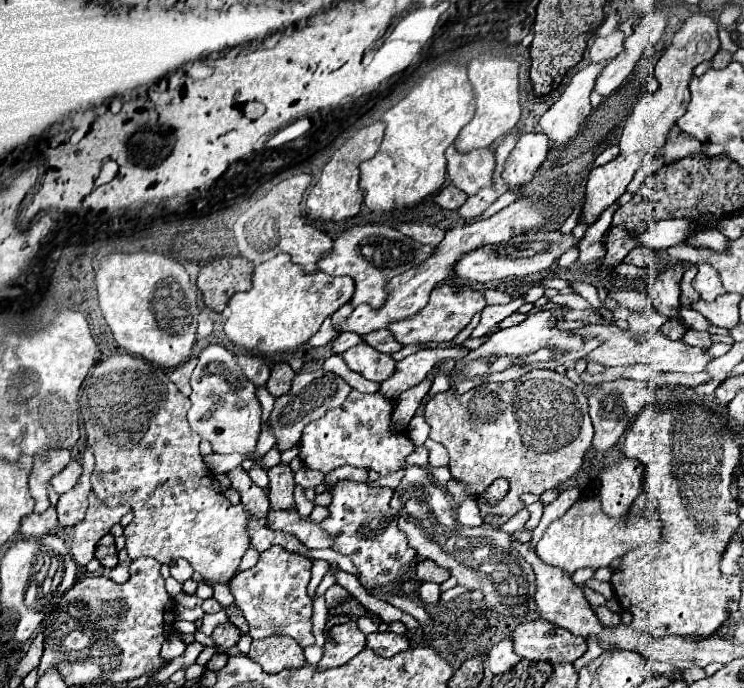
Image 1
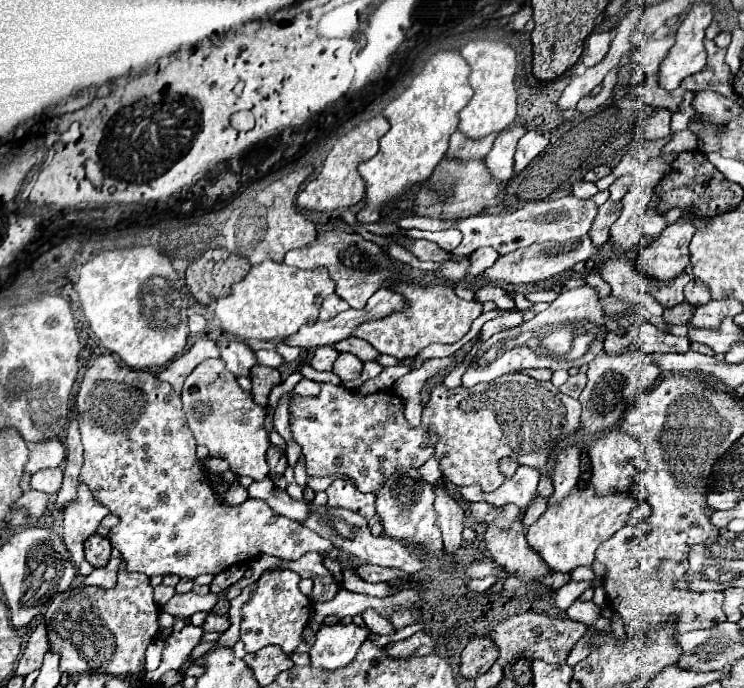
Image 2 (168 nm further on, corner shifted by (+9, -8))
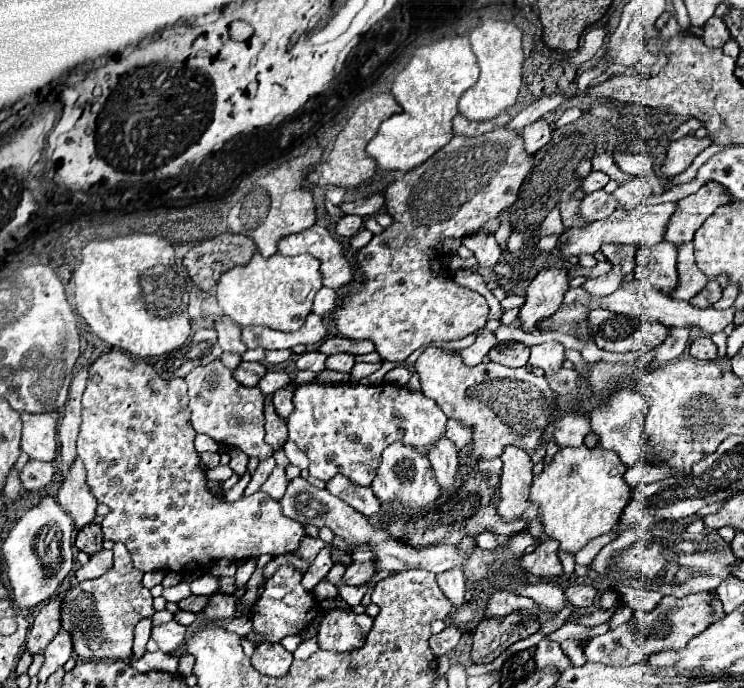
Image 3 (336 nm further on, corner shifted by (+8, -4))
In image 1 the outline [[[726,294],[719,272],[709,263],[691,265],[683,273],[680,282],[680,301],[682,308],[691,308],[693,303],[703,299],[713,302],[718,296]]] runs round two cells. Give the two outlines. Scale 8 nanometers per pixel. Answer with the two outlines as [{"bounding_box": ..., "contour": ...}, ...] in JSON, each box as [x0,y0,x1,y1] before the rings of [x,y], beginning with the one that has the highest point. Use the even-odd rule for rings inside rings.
[{"bounding_box":[693,263,726,302],"contour":[[[699,263],[697,276],[693,279],[693,286],[706,302],[713,302],[718,296],[726,294],[719,272],[709,263]]]},{"bounding_box":[680,265,701,308],"contour":[[[691,265],[690,268],[687,268],[685,273],[683,273],[680,282],[680,301],[682,308],[691,308],[693,303],[696,303],[701,299],[701,295],[693,286],[693,279],[697,276],[697,272],[698,269],[696,266]]]}]

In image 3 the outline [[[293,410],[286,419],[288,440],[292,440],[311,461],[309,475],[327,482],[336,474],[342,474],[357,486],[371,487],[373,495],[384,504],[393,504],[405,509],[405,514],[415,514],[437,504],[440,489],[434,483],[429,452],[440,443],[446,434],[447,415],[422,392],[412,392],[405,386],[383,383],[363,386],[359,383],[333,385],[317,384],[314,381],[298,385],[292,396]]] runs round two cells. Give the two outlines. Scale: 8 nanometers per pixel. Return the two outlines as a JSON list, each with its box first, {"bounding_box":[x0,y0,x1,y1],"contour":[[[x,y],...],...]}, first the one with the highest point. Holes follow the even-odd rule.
[{"bounding_box":[286,381,447,487],"contour":[[[314,381],[298,385],[292,396],[293,410],[286,419],[288,440],[292,440],[311,461],[309,475],[327,482],[336,474],[342,474],[357,486],[370,487],[381,464],[383,450],[393,443],[413,447],[414,451],[429,456],[433,447],[446,434],[447,415],[422,392],[412,392],[405,386],[383,383],[363,386],[359,383],[333,385],[317,384]]]},{"bounding_box":[370,443,440,514],"contour":[[[393,443],[383,450],[381,464],[370,487],[381,503],[390,503],[395,507],[399,505],[405,509],[405,514],[415,514],[417,512],[413,510],[417,508],[423,511],[435,506],[440,495],[440,489],[434,483],[430,471],[428,457],[402,443]]]}]

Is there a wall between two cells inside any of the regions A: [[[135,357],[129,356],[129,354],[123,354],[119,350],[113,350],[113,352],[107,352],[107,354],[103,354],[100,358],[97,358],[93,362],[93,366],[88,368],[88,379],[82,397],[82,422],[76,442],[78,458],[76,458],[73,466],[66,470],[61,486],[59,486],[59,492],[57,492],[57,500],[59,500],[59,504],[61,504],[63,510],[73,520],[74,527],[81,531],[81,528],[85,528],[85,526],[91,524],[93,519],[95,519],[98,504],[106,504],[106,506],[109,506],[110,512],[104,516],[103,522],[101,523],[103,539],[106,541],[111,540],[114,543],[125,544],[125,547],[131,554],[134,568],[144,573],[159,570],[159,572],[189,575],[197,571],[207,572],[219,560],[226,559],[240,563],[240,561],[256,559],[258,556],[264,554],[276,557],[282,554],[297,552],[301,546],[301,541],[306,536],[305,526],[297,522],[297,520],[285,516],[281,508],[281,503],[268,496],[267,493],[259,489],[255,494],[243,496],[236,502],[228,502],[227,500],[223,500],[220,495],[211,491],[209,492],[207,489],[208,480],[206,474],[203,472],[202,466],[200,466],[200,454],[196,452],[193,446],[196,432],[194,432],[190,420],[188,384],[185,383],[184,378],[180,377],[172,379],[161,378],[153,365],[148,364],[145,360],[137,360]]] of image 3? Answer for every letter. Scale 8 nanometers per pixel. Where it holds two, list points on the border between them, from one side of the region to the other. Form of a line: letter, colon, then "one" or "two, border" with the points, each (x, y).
A: two, border (78, 458), (84, 467), (86, 484), (92, 495), (99, 502)

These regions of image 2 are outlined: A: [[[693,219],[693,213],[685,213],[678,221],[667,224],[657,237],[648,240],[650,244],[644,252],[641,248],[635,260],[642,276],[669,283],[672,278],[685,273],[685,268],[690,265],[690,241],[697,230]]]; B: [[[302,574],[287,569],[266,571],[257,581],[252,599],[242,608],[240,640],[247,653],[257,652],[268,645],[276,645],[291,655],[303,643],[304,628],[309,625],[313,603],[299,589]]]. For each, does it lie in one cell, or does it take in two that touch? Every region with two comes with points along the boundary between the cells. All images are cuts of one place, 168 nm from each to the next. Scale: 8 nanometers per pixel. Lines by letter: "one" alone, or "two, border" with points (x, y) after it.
A: one
B: one

